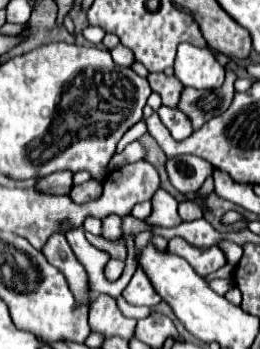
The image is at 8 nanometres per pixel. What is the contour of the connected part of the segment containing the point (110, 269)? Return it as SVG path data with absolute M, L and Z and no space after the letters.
M109 260L107 266L105 266L105 278L107 278L109 282L117 280L117 278L121 276L123 268L125 268L125 262L123 262L123 260Z

